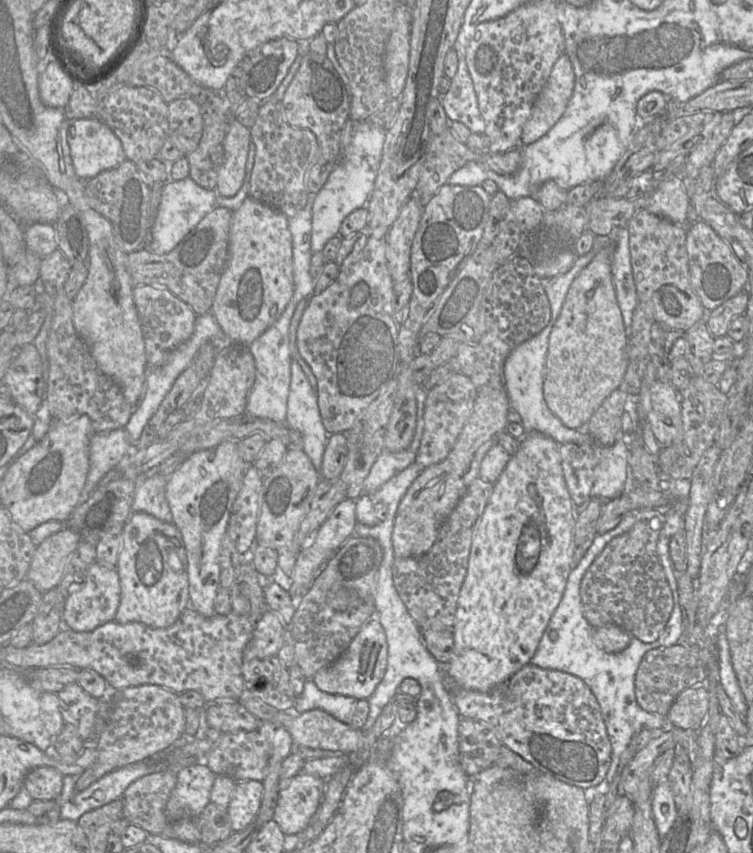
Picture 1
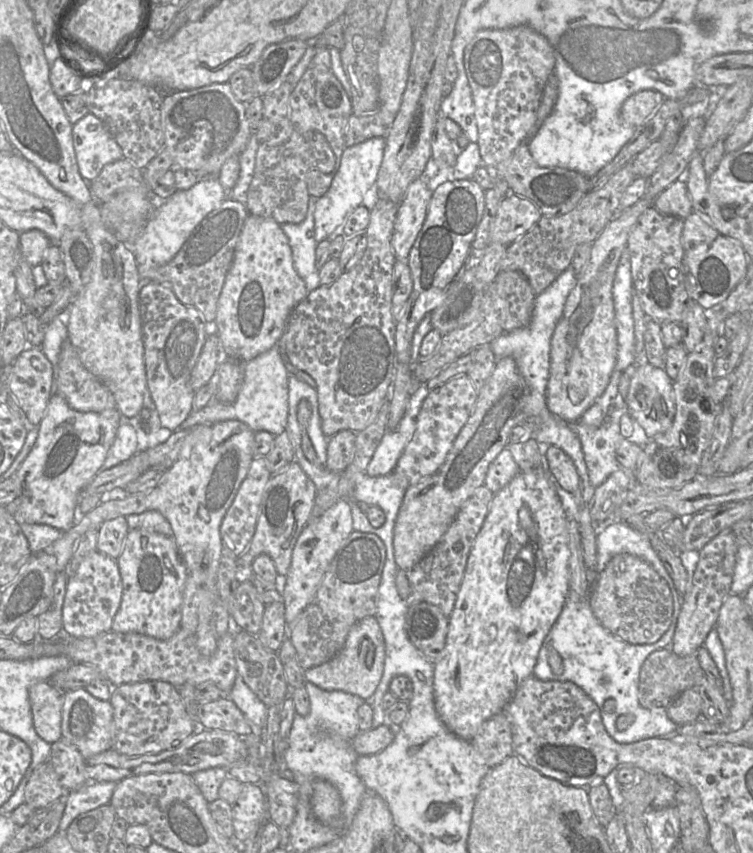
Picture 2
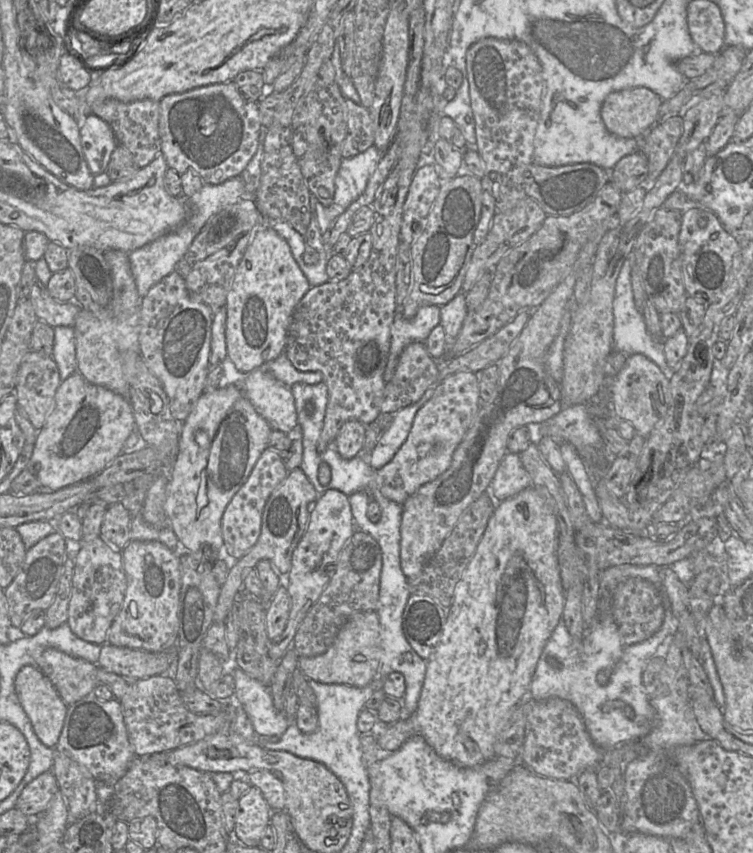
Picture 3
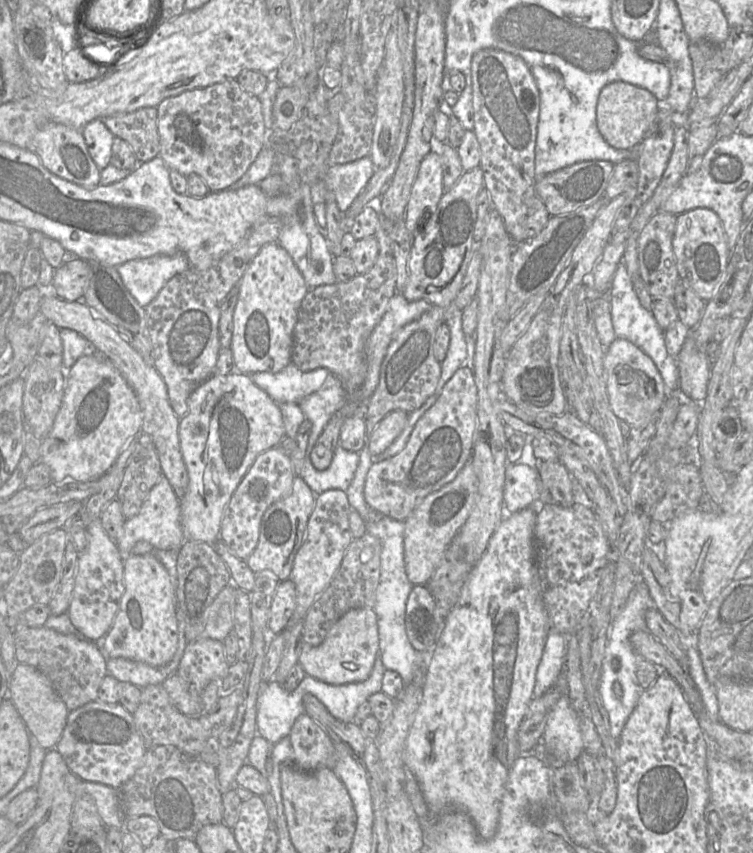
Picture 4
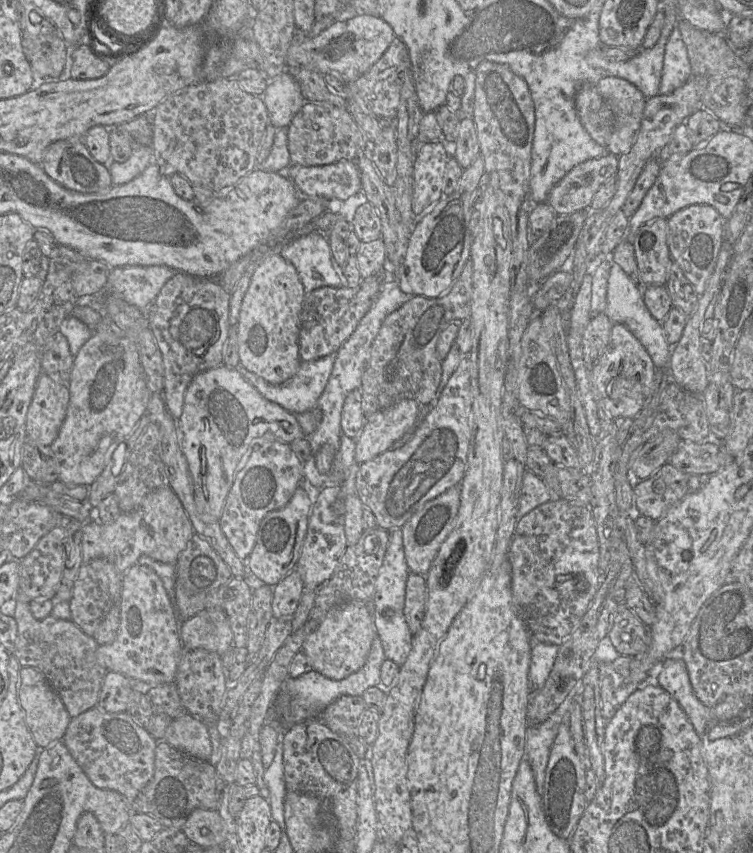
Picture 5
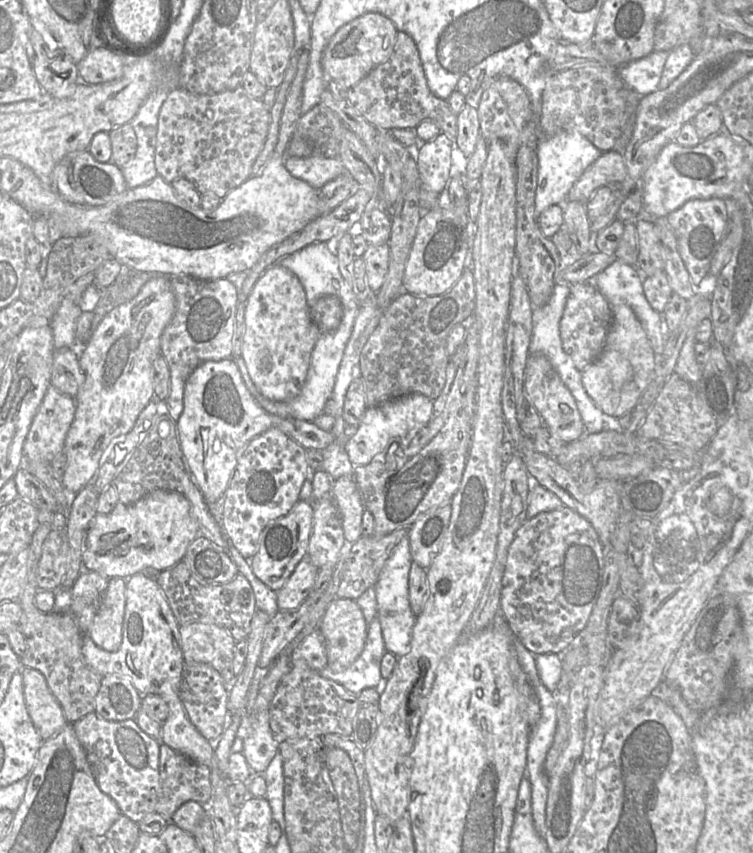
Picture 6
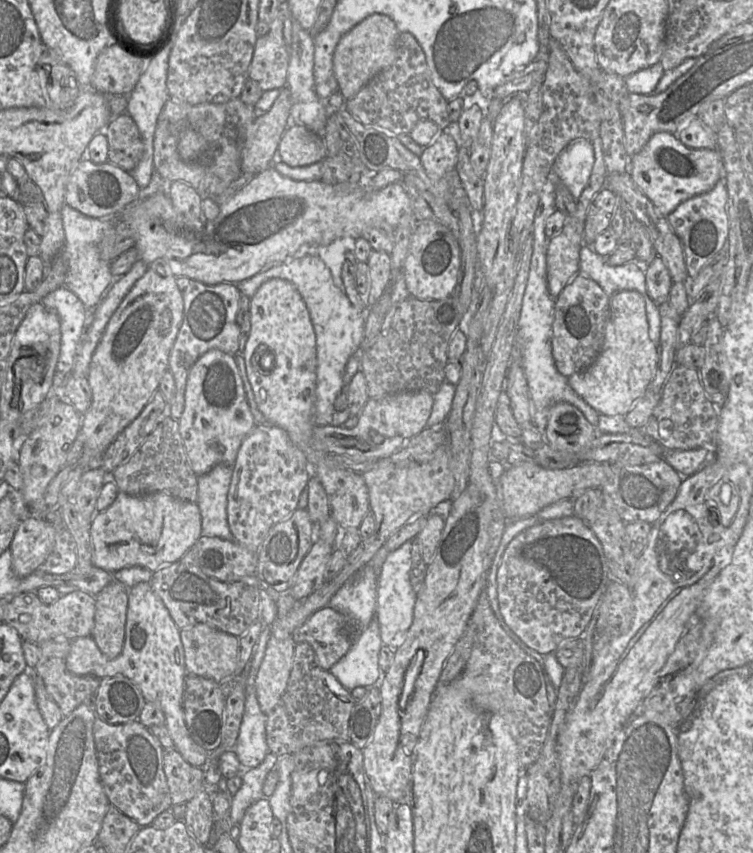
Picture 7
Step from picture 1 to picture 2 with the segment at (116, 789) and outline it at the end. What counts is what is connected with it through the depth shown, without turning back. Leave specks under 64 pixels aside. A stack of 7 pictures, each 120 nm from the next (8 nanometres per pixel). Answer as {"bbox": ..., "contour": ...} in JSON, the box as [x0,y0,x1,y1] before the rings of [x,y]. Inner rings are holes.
{"bbox":[59,781,117,831],"contour":[[[90,781],[76,791],[67,792],[67,801],[59,823],[59,831],[66,831],[79,815],[109,804],[117,782]]]}

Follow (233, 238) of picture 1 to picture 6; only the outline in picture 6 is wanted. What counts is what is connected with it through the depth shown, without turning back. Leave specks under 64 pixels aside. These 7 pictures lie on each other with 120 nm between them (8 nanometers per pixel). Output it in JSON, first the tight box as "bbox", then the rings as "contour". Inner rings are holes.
{"bbox":[241,263,320,401],"contour":[[[276,263],[259,277],[246,299],[245,332],[241,356],[257,390],[272,401],[288,401],[299,395],[320,336],[312,321],[304,288],[298,277]]]}

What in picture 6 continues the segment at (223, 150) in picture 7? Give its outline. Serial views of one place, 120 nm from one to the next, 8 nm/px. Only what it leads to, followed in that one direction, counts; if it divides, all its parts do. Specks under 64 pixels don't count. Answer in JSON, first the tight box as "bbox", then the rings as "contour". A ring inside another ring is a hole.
{"bbox":[155,85,270,199],"contour":[[[240,85],[234,90],[224,91],[212,95],[208,94],[196,94],[189,92],[182,88],[175,88],[170,91],[168,97],[161,106],[158,126],[156,134],[156,146],[155,146],[155,168],[165,181],[171,184],[175,179],[185,178],[189,180],[197,189],[200,194],[211,193],[216,197],[223,199],[230,191],[240,186],[251,176],[251,170],[254,162],[259,156],[264,147],[266,137],[268,135],[270,125],[270,108],[268,108],[262,99],[255,99],[250,97],[243,87]]]}

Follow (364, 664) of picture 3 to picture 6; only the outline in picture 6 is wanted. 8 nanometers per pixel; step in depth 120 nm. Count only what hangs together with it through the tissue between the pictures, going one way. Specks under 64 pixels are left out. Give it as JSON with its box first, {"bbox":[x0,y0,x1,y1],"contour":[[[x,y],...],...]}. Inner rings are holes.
{"bbox":[318,600,367,672],"contour":[[[355,600],[331,601],[318,627],[324,638],[327,666],[336,672],[351,666],[363,651],[367,627]]]}

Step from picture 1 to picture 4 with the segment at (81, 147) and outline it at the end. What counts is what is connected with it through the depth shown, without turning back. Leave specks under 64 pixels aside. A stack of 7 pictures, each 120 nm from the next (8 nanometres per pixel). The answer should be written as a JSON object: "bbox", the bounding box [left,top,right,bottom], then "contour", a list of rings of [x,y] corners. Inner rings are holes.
{"bbox":[81,119,115,170],"contour":[[[102,119],[90,121],[81,131],[88,152],[97,167],[100,170],[106,168],[111,161],[112,144],[115,136]]]}

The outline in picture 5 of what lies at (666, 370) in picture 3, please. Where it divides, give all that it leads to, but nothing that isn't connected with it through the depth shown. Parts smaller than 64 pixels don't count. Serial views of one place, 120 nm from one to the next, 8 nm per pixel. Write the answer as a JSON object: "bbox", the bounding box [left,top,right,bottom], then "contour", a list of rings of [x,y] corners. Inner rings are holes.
{"bbox":[605,263,671,370],"contour":[[[612,263],[607,283],[607,308],[605,312],[613,323],[621,323],[636,336],[649,353],[658,370],[668,370],[671,347],[665,339],[661,322],[649,312],[643,299],[643,287],[633,281],[616,263]]]}

